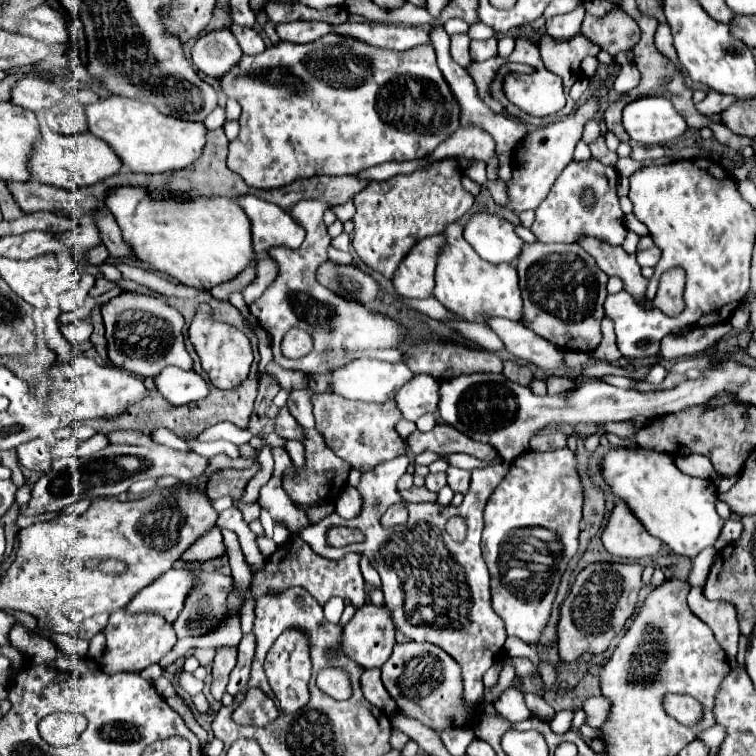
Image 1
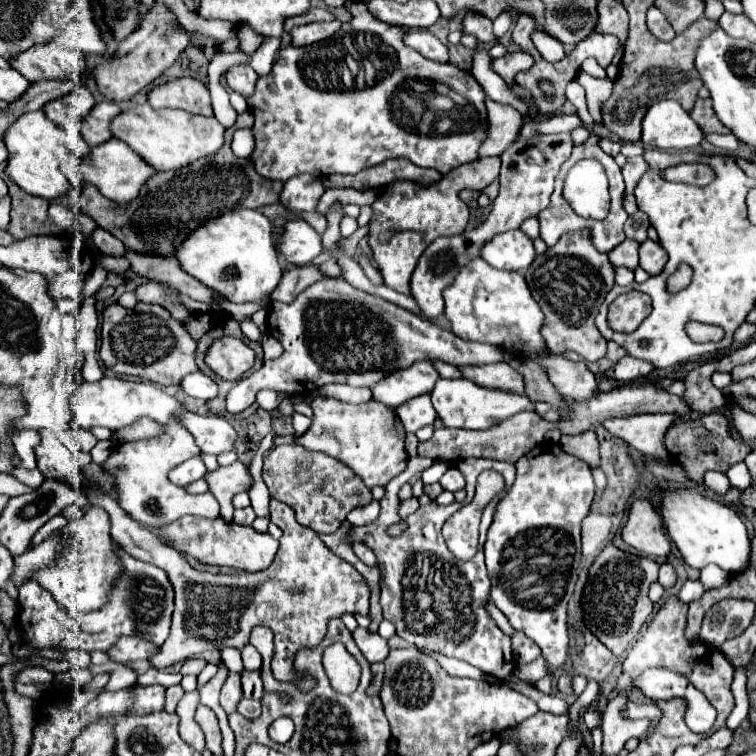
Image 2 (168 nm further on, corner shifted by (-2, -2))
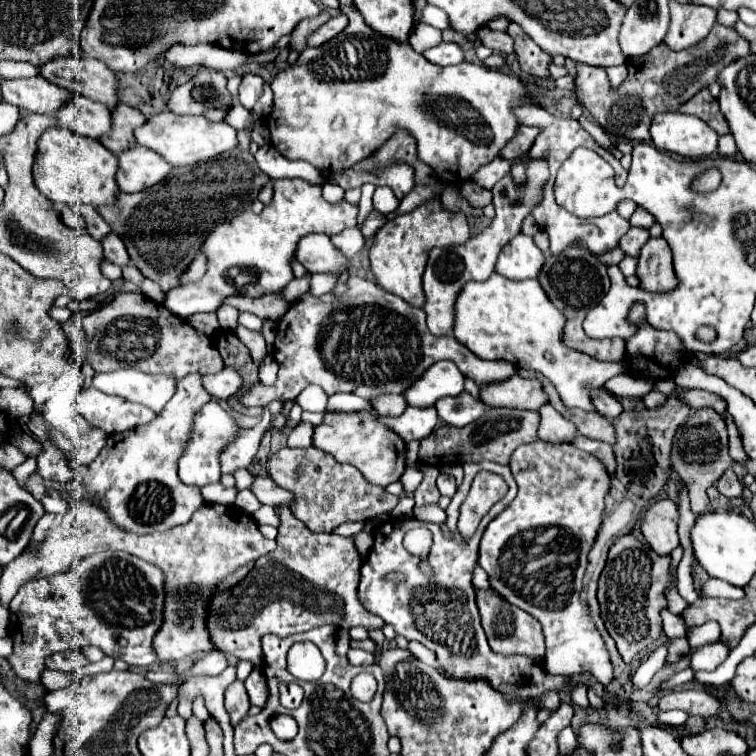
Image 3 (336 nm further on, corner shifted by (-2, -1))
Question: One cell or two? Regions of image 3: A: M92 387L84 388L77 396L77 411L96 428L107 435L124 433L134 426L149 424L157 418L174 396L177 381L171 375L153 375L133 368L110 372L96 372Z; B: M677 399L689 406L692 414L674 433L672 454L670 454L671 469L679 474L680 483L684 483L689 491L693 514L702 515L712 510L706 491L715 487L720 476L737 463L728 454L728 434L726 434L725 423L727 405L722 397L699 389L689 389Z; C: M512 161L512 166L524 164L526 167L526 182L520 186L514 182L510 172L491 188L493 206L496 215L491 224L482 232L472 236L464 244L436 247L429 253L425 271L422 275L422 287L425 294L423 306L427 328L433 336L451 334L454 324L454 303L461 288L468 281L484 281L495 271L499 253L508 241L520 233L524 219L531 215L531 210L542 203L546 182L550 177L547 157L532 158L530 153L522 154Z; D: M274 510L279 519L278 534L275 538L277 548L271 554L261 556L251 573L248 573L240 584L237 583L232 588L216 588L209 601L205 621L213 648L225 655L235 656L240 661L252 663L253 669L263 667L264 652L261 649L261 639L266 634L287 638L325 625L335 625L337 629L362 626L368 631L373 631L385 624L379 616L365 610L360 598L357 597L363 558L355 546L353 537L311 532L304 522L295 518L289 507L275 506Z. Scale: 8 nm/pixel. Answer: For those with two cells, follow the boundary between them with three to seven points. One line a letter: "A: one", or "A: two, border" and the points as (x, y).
A: two, border (92, 387), (146, 405), (157, 414)
B: two, border (692, 412), (698, 408), (710, 406), (724, 417)
C: one
D: one

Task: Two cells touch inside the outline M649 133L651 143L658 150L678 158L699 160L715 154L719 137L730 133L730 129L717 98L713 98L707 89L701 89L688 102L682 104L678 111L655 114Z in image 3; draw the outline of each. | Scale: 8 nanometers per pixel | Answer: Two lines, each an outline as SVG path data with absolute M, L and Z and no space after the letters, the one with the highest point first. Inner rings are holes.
M701 89L688 102L678 108L678 112L697 116L707 126L716 131L718 136L730 133L726 118L719 107L717 98L713 98L707 89Z
M678 111L655 114L649 133L653 146L678 158L705 159L718 148L716 131L697 116Z

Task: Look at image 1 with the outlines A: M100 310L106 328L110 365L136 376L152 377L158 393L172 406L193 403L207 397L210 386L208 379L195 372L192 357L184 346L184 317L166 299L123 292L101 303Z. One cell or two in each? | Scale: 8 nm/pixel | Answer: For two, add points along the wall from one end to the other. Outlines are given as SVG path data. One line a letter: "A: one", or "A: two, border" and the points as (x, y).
A: two, border (193, 369), (168, 365), (152, 377)

